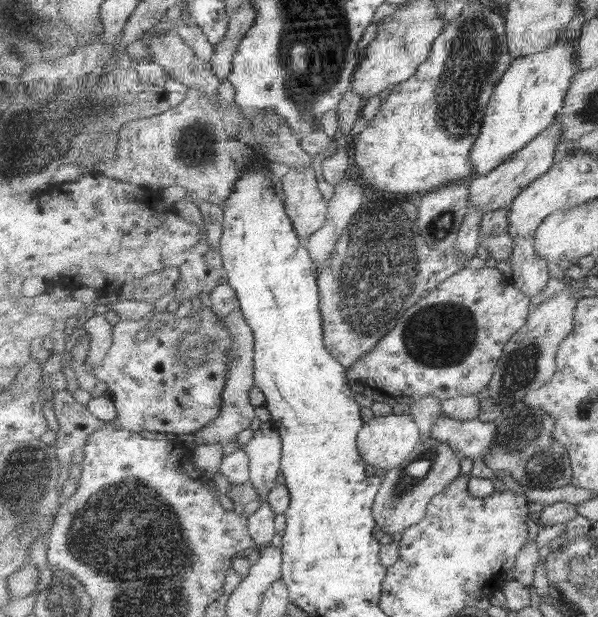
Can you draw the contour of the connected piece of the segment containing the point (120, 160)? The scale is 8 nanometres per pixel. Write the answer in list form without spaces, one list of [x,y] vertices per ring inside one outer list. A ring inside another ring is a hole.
[[[189,88],[185,99],[173,109],[125,122],[118,131],[117,154],[97,162],[97,171],[150,190],[179,185],[187,190],[188,200],[203,199],[222,206],[247,169],[271,162],[262,152],[227,135],[224,118],[209,97]]]

